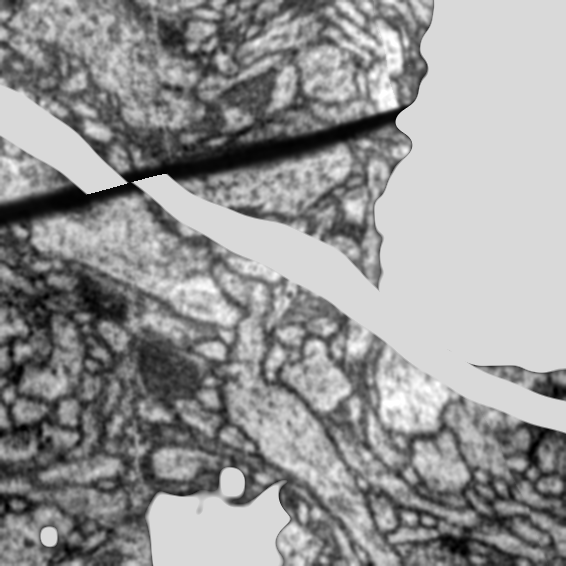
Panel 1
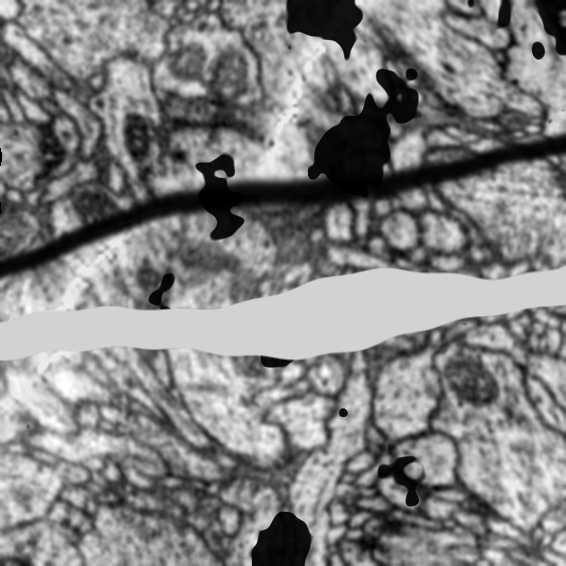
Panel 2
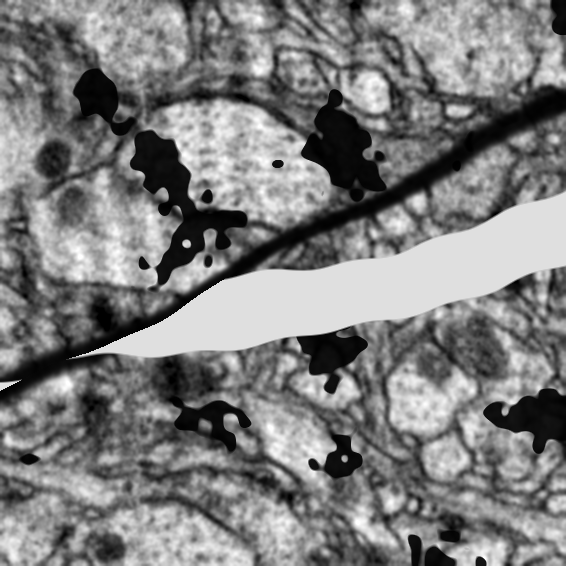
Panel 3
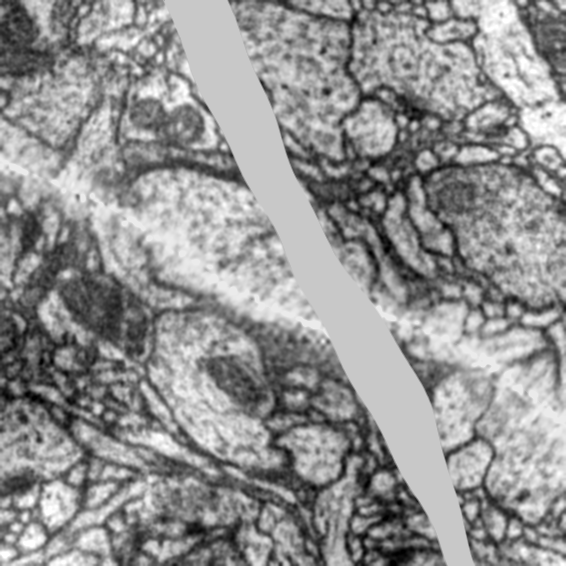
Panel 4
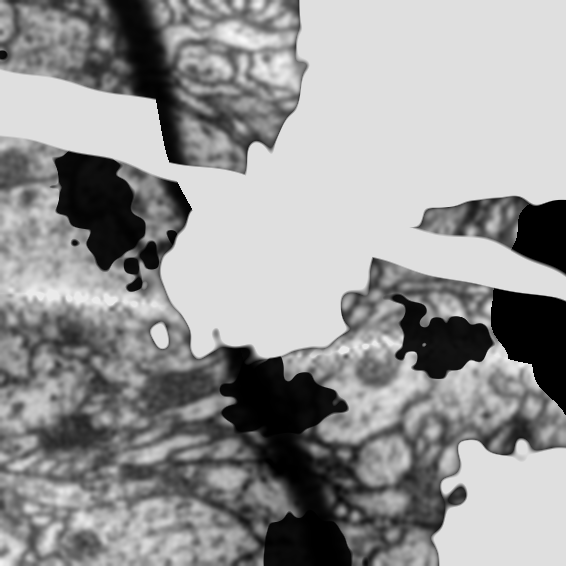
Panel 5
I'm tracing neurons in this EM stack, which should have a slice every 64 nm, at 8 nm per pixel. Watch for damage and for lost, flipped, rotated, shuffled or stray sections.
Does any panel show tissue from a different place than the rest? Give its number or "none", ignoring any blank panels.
none

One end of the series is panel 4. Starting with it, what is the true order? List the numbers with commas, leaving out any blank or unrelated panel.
4, 2, 1, 3, 5

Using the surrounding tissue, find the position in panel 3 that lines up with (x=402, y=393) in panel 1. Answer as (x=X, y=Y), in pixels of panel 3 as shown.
(x=413, y=398)

